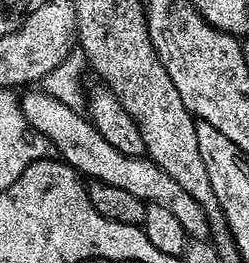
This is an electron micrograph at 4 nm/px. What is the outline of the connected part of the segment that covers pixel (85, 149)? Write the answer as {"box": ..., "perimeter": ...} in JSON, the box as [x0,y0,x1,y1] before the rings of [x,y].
{"box":[20,90,210,238],"perimeter":[[[45,90],[27,92],[30,93],[26,97],[23,95],[20,100],[24,118],[30,127],[50,141],[53,151],[83,177],[108,182],[108,186],[116,186],[119,190],[128,190],[128,194],[136,194],[136,198],[147,204],[164,206],[164,210],[169,210],[180,221],[180,226],[184,226],[187,237],[202,238],[207,235],[210,223],[200,202],[196,202],[196,198],[185,192],[173,178],[168,178],[160,166],[153,164],[146,156],[120,154],[116,146],[100,138],[100,130],[96,130],[85,115],[52,98]]]}

